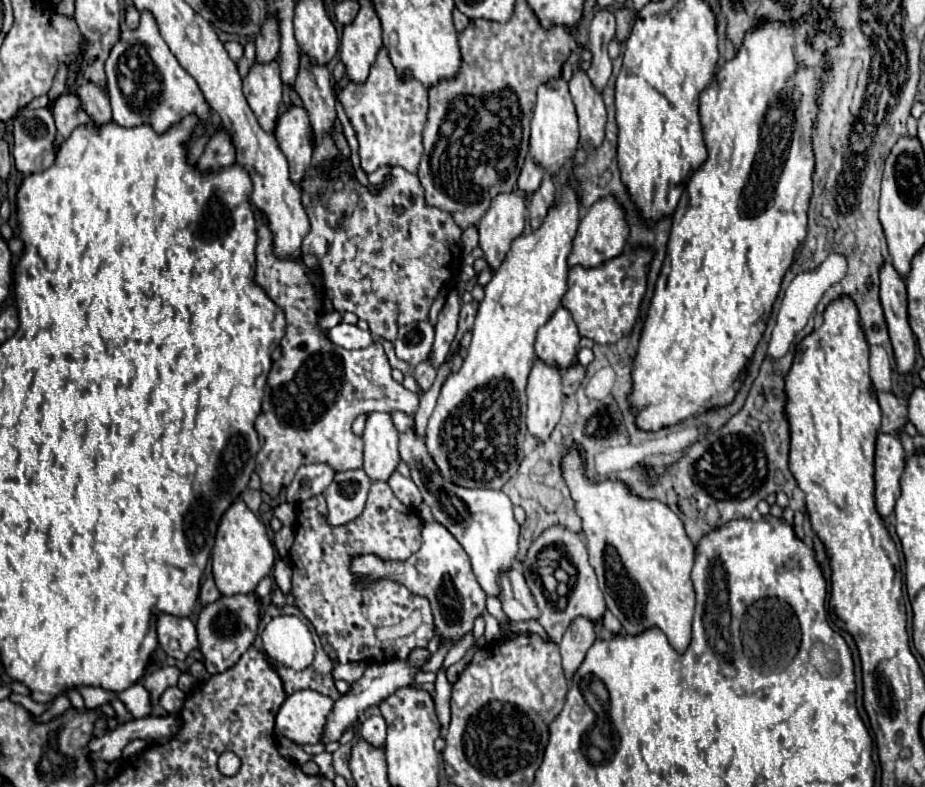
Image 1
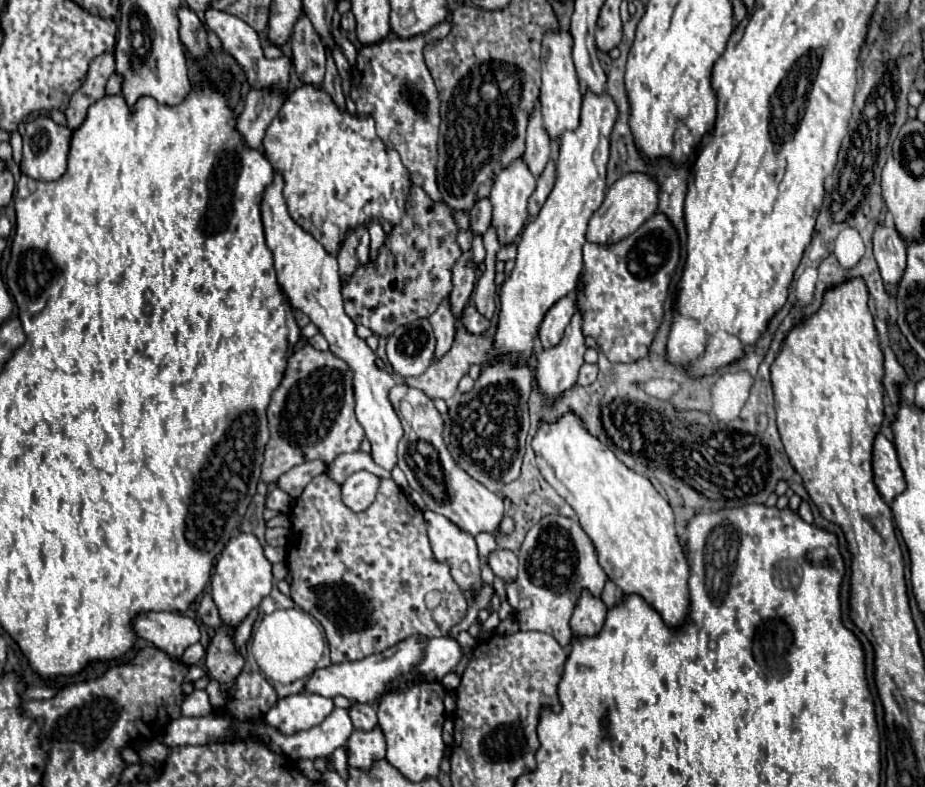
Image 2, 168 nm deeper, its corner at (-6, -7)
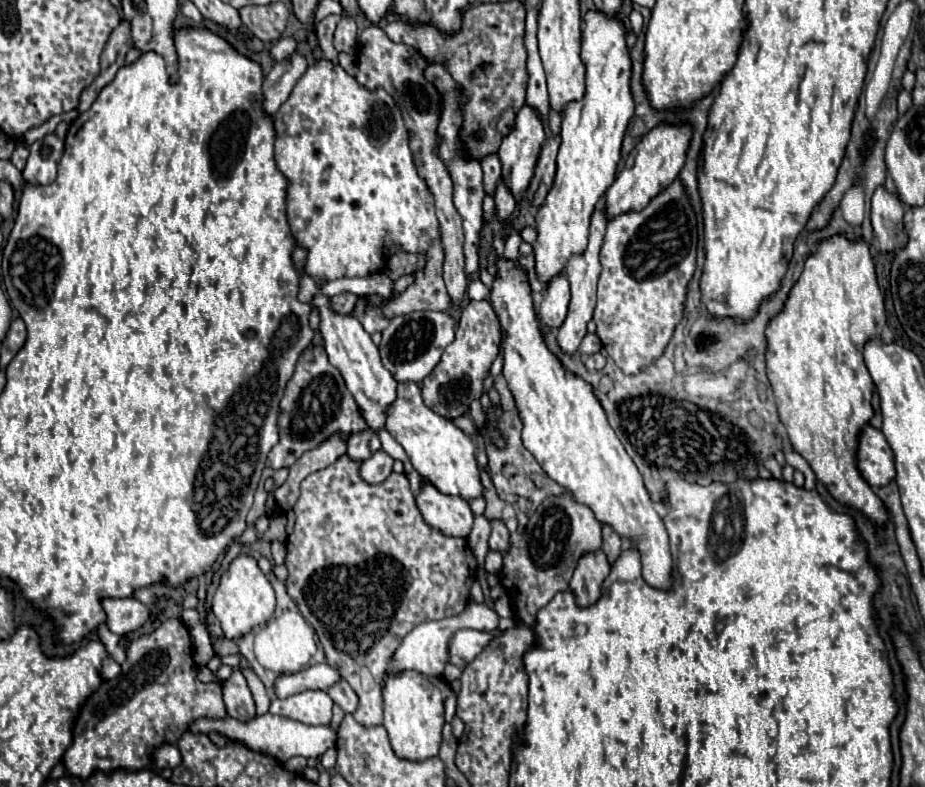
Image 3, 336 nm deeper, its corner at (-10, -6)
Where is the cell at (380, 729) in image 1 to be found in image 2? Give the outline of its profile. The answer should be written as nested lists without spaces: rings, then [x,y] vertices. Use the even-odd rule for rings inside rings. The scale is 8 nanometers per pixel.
[[[351,703],[349,715],[355,729],[373,729],[377,725],[377,715],[369,703]]]

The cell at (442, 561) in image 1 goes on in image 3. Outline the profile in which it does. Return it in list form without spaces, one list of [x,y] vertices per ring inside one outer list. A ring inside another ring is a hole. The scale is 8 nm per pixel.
[[[423,484],[417,496],[417,506],[423,520],[433,530],[439,530],[449,538],[469,538],[475,520],[469,502],[461,500],[459,496],[445,496],[431,484]]]

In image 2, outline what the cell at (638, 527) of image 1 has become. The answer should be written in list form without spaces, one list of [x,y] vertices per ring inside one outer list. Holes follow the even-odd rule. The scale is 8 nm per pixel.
[[[567,411],[563,413],[555,423],[539,421],[537,433],[531,439],[531,447],[537,455],[537,467],[545,481],[573,507],[577,513],[577,519],[583,527],[583,531],[591,537],[597,553],[599,563],[609,579],[617,583],[623,595],[637,593],[641,595],[653,609],[657,609],[665,623],[671,627],[683,625],[689,609],[689,591],[687,591],[687,579],[689,579],[689,565],[687,557],[683,553],[683,547],[677,541],[675,531],[675,517],[671,505],[655,491],[651,481],[633,469],[629,469],[623,461],[617,459],[617,455],[603,445],[597,437],[593,437],[583,425],[581,419]]]

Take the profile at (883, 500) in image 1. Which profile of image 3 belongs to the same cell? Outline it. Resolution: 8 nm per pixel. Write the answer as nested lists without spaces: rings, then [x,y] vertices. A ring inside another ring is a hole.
[[[865,426],[861,432],[861,444],[857,454],[857,464],[861,468],[861,476],[873,486],[881,488],[895,480],[895,460],[893,450],[881,430],[873,426]]]

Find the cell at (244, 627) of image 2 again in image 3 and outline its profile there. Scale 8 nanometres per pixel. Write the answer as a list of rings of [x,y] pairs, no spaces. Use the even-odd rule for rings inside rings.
[[[241,666],[241,674],[245,676],[251,692],[253,692],[253,698],[255,698],[255,706],[257,706],[257,714],[263,716],[267,710],[269,710],[269,696],[267,696],[267,690],[265,686],[261,684],[261,680],[257,678],[257,674],[253,670],[249,670],[247,666]]]

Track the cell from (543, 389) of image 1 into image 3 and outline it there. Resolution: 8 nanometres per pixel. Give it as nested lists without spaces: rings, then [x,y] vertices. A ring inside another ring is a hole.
[[[595,210],[593,220],[591,220],[591,230],[589,230],[589,246],[581,256],[573,256],[569,260],[567,266],[567,280],[571,284],[571,304],[569,304],[569,314],[565,318],[565,322],[561,324],[561,328],[557,330],[557,342],[561,352],[565,352],[567,356],[575,356],[579,352],[581,340],[587,334],[587,322],[593,318],[593,310],[595,310],[595,292],[597,292],[597,280],[599,280],[599,272],[601,272],[601,264],[599,264],[599,248],[603,244],[603,234],[605,234],[605,212],[603,210]]]

